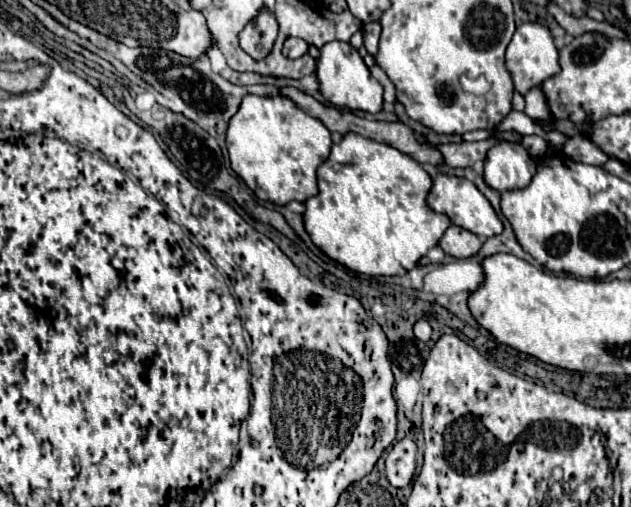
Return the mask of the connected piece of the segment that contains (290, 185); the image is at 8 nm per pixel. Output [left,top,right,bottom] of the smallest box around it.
[226,96,330,206]

